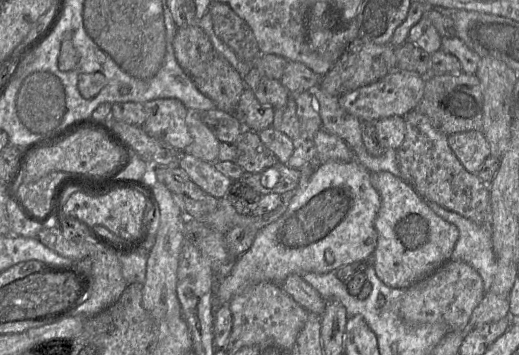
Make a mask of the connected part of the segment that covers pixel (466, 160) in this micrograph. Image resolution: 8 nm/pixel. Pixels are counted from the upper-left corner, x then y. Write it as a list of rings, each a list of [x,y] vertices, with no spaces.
[[[482,131],[459,132],[447,136],[447,142],[463,167],[477,174],[491,150]]]

